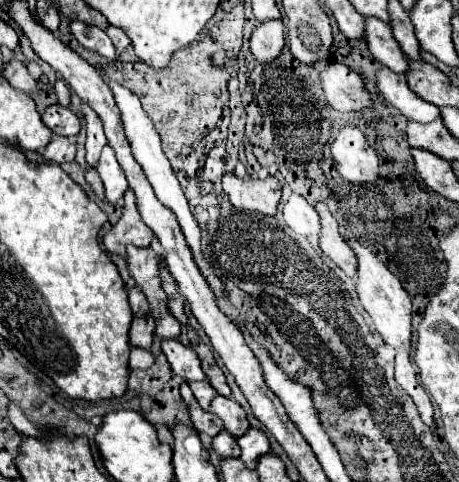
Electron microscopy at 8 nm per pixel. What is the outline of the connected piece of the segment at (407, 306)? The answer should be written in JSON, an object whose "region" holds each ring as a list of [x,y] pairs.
{"region":[[[346,239],[350,249],[354,251],[356,259],[358,259],[358,267],[356,267],[356,293],[358,293],[358,299],[362,303],[362,307],[368,311],[368,315],[372,317],[374,325],[376,325],[376,331],[382,335],[382,339],[392,345],[396,349],[396,381],[398,385],[414,399],[418,411],[420,411],[420,417],[426,425],[434,425],[434,409],[432,409],[432,403],[430,403],[430,397],[426,395],[426,391],[422,389],[418,377],[416,377],[416,371],[410,363],[410,337],[412,337],[412,329],[410,329],[410,319],[412,319],[412,303],[410,303],[410,297],[408,293],[404,291],[404,287],[400,285],[398,277],[394,273],[390,273],[390,269],[378,259],[378,255],[374,251],[370,251],[368,247],[364,247],[362,243],[358,241],[352,241],[352,239]]]}

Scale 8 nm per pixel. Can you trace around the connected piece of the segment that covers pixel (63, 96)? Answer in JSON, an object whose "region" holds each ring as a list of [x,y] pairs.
{"region":[[[57,80],[54,90],[58,99],[58,103],[64,107],[70,104],[70,89],[63,80]]]}

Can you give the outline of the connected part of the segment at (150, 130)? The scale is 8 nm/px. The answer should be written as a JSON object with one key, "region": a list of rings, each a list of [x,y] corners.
{"region":[[[104,77],[104,81],[112,87],[116,105],[118,105],[118,109],[120,109],[120,113],[122,113],[124,131],[126,131],[126,137],[128,137],[128,141],[130,141],[134,159],[142,165],[142,169],[144,169],[148,181],[150,181],[152,187],[154,187],[156,197],[158,197],[166,207],[170,207],[170,209],[174,211],[174,215],[178,217],[178,223],[180,223],[180,227],[182,227],[182,233],[184,233],[184,237],[186,237],[186,241],[188,241],[188,245],[190,245],[190,249],[192,249],[192,253],[194,253],[194,259],[196,259],[196,263],[198,263],[202,275],[206,277],[206,281],[210,283],[212,289],[222,291],[222,283],[218,281],[218,277],[210,271],[210,267],[208,267],[206,261],[202,259],[202,253],[200,253],[200,227],[198,227],[198,223],[194,221],[194,217],[192,217],[192,213],[190,213],[188,201],[186,201],[186,197],[184,197],[184,193],[182,193],[182,189],[180,189],[180,183],[178,183],[178,179],[176,179],[176,175],[174,175],[174,171],[172,171],[172,167],[170,167],[170,161],[168,161],[168,159],[164,157],[164,153],[162,153],[160,137],[158,137],[158,133],[156,133],[152,121],[148,119],[148,115],[144,113],[140,101],[136,99],[136,95],[134,95],[132,91],[128,91],[126,87],[122,87],[122,85],[114,83],[114,81],[110,81],[108,77]]]}

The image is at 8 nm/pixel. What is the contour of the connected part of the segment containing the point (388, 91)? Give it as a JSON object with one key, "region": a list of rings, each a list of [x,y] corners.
{"region":[[[380,67],[380,71],[376,71],[376,87],[380,89],[380,93],[388,103],[392,103],[404,117],[412,121],[428,123],[440,117],[436,105],[420,101],[420,97],[416,97],[414,91],[408,89],[404,75],[398,75],[388,67]]]}

